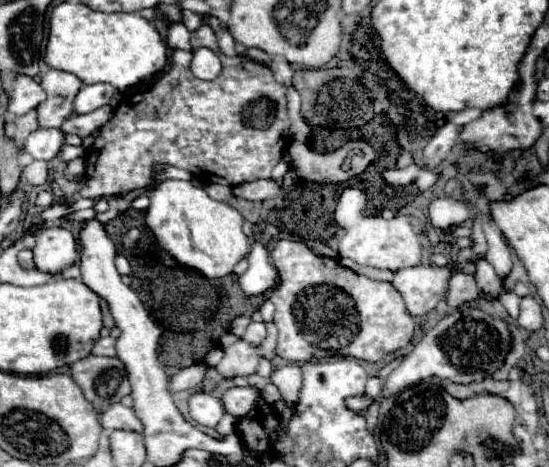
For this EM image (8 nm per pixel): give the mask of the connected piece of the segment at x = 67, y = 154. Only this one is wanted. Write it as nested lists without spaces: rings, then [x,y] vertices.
[[[63,145],[63,149],[61,149],[61,159],[63,159],[65,163],[69,163],[69,161],[73,161],[73,159],[77,159],[77,157],[83,157],[85,153],[87,153],[87,151],[85,151],[83,145],[79,145],[79,147]]]

